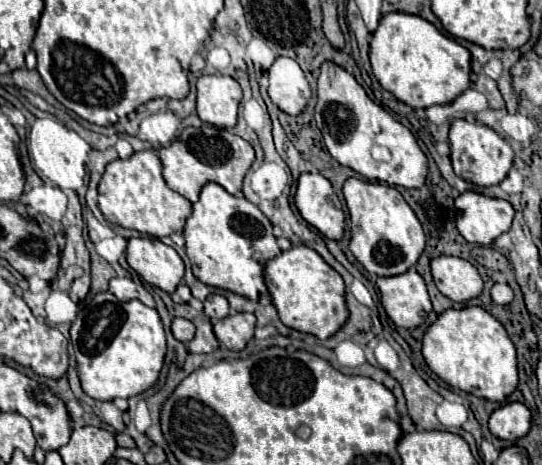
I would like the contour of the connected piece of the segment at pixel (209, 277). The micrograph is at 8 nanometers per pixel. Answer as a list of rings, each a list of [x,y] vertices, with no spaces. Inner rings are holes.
[[[210,182],[202,188],[198,202],[192,204],[192,216],[184,224],[184,240],[186,240],[186,256],[192,264],[192,272],[200,282],[222,290],[232,290],[250,300],[258,300],[260,294],[268,292],[264,284],[264,264],[276,254],[280,254],[280,248],[272,234],[270,220],[262,214],[262,210],[256,204],[248,202],[242,196],[232,196],[220,184]]]

